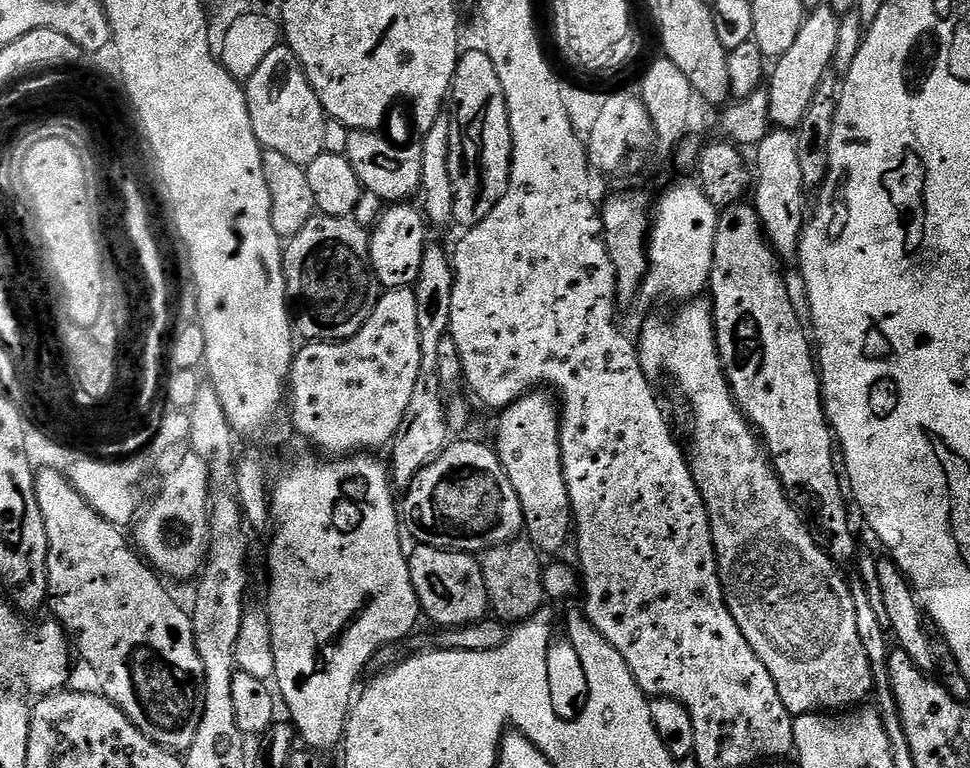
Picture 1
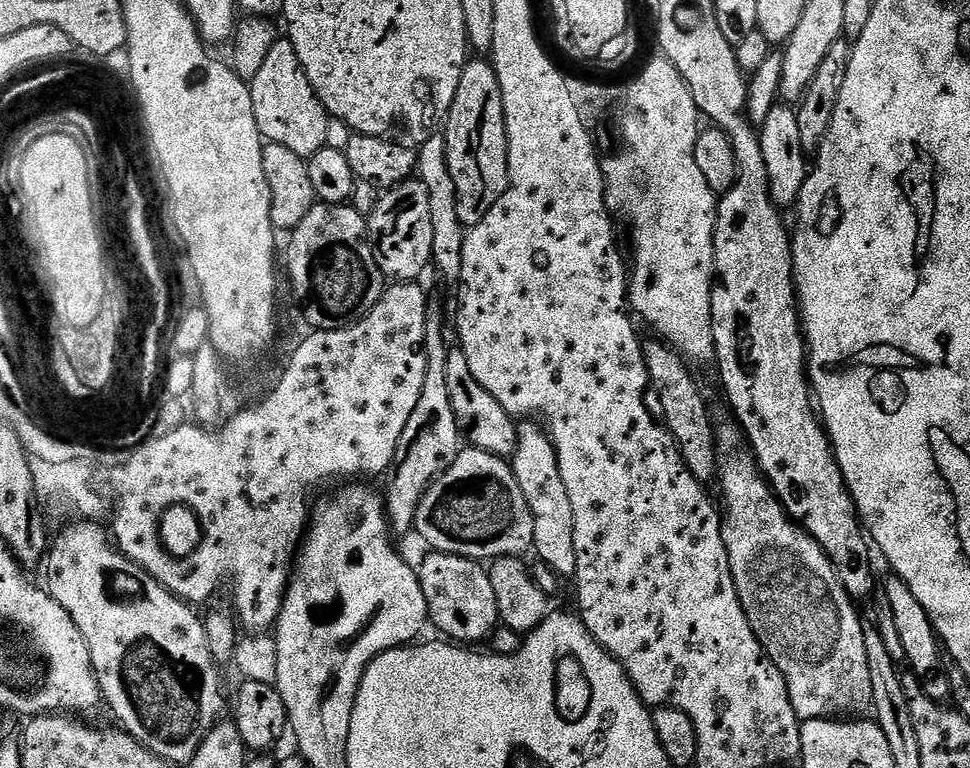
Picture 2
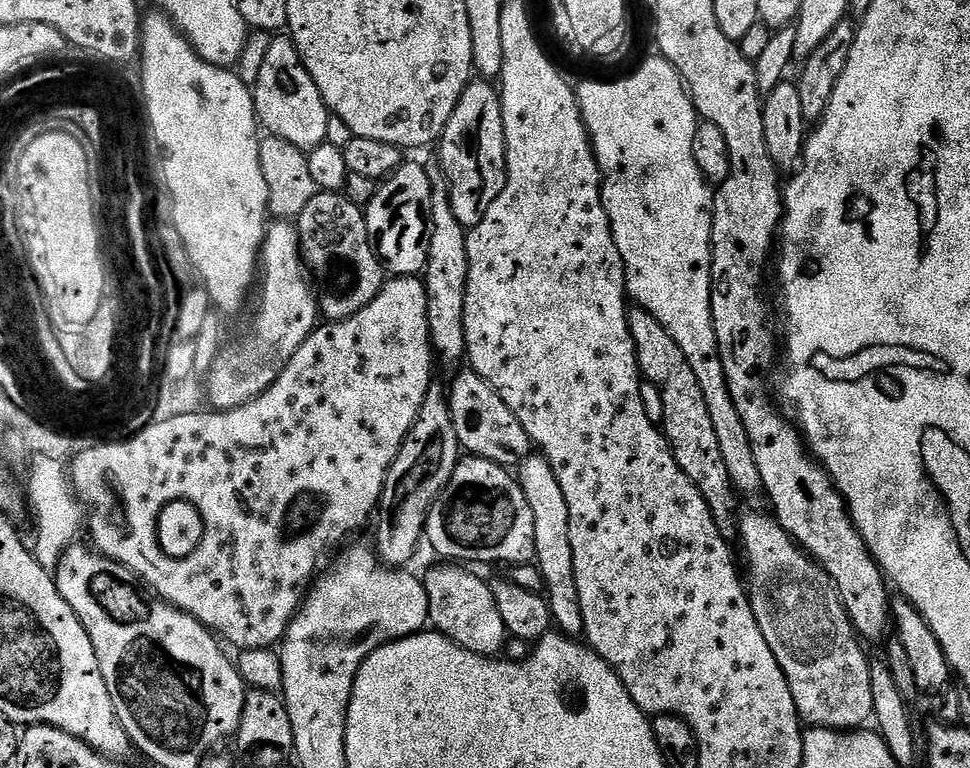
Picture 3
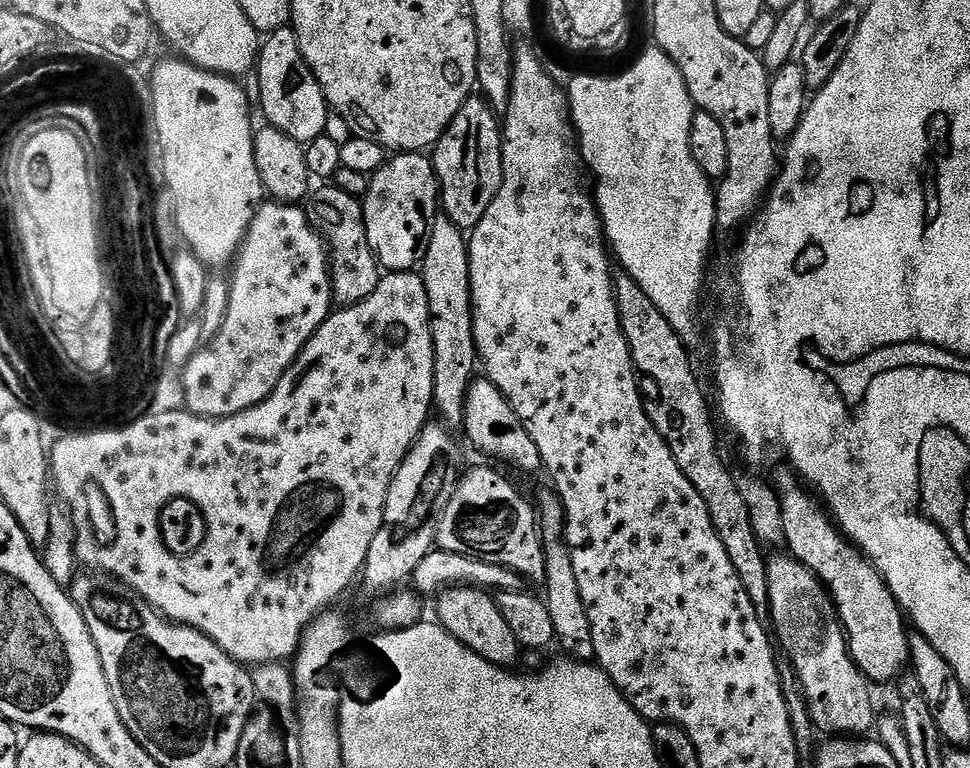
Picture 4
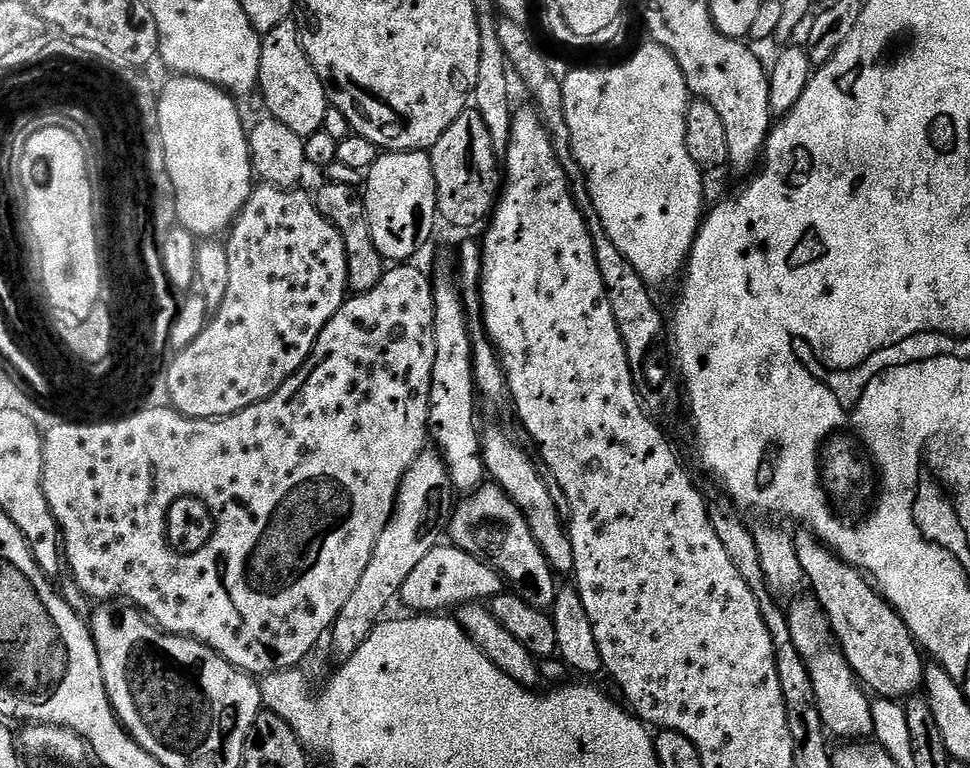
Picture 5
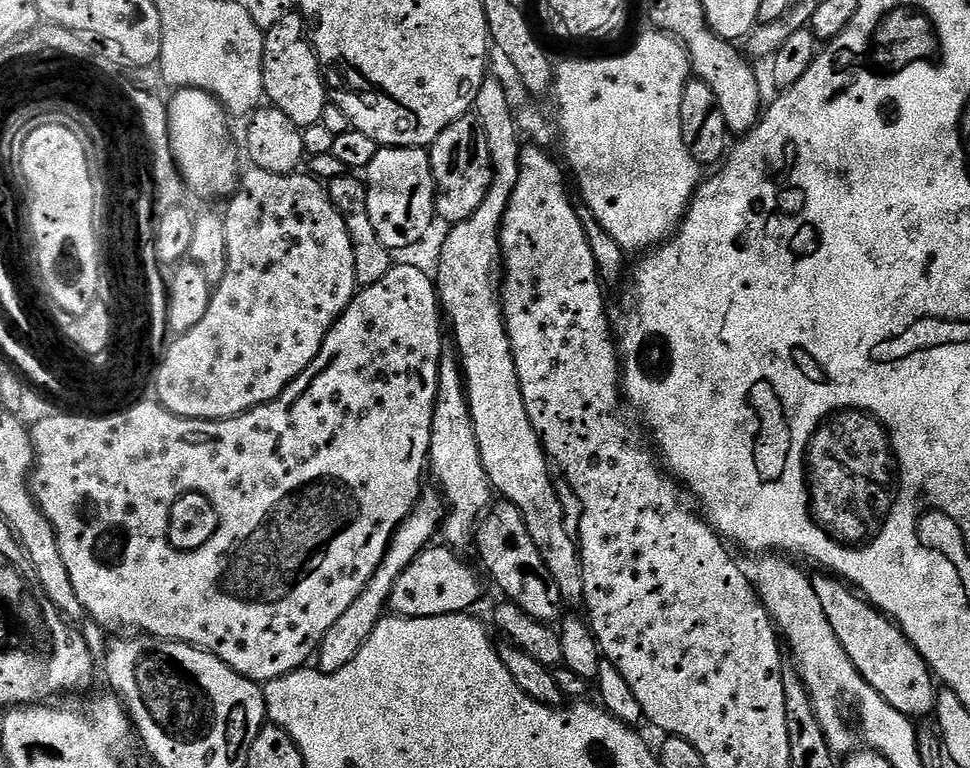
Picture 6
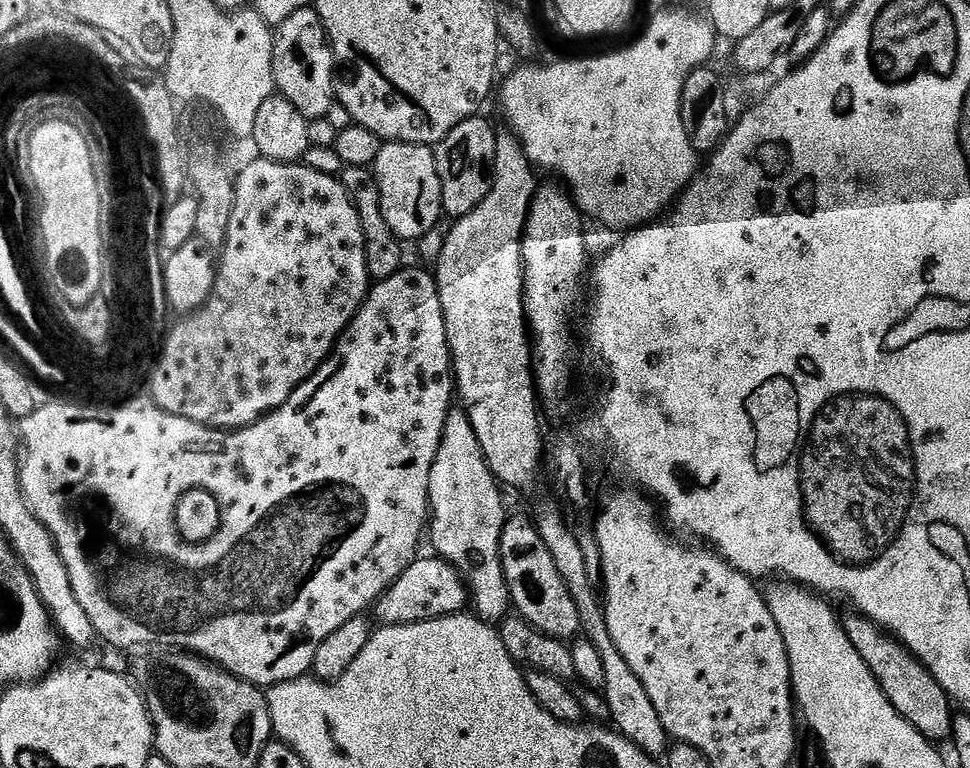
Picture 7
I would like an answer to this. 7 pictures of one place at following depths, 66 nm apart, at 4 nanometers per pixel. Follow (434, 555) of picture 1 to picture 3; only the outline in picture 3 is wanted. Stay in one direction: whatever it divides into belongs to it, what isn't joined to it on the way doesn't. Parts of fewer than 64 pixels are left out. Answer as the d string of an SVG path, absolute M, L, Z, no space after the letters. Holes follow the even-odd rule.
M448 562L445 568L432 568L422 583L428 595L428 619L431 627L441 636L453 640L459 648L464 648L475 656L496 658L505 651L510 639L502 616L498 614L492 584L482 577L467 572L467 567Z

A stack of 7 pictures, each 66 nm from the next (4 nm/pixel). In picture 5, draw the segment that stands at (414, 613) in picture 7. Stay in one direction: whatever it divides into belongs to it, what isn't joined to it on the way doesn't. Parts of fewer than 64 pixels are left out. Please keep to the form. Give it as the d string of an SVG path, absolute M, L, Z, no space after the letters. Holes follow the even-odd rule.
M439 544L434 550L426 554L414 568L413 573L400 591L400 600L410 611L418 614L436 614L448 609L469 603L479 603L491 600L495 596L503 595L506 590L506 581L495 568L467 554L453 544Z

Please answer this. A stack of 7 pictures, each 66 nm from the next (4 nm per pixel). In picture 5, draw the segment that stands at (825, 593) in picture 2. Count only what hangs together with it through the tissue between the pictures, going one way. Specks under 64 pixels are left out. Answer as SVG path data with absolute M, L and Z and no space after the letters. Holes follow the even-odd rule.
M808 594L801 600L795 600L786 608L790 638L794 638L794 646L806 662L810 682L814 682L814 698L818 698L818 714L822 714L825 729L833 737L841 736L841 741L844 742L867 741L876 730L872 717L873 701L869 693L858 683L840 651L833 637L828 615L822 610L820 603Z

